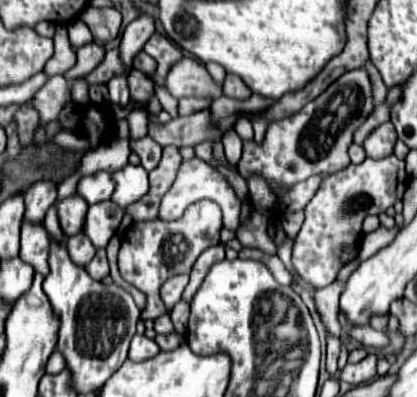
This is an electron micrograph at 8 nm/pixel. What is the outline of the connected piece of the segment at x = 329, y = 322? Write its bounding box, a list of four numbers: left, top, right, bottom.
[314,280,344,338]

